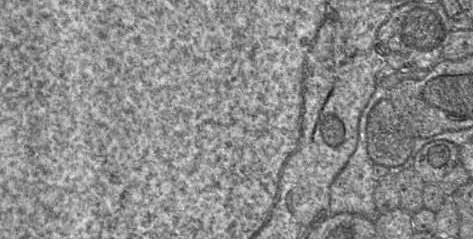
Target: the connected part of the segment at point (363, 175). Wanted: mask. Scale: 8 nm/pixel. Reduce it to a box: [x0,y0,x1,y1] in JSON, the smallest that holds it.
[330,84,387,219]

